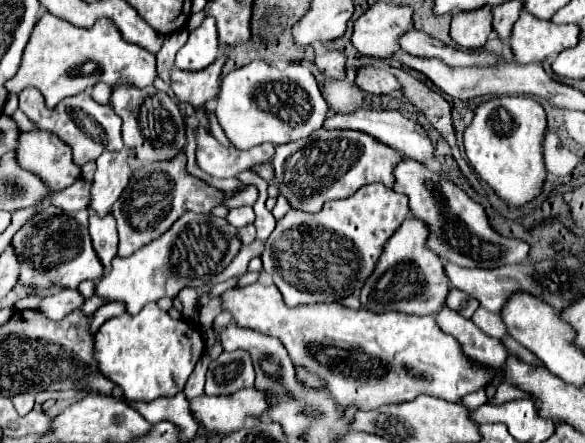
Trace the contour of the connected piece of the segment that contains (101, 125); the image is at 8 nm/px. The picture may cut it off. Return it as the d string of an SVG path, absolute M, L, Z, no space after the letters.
M27 88L19 94L19 108L37 124L39 130L47 130L57 134L63 142L67 142L73 148L73 160L83 166L89 160L97 160L107 150L121 150L121 118L111 110L111 106L97 104L87 92L75 94L71 98L65 98L55 108L47 108L43 102L43 96L35 88Z

